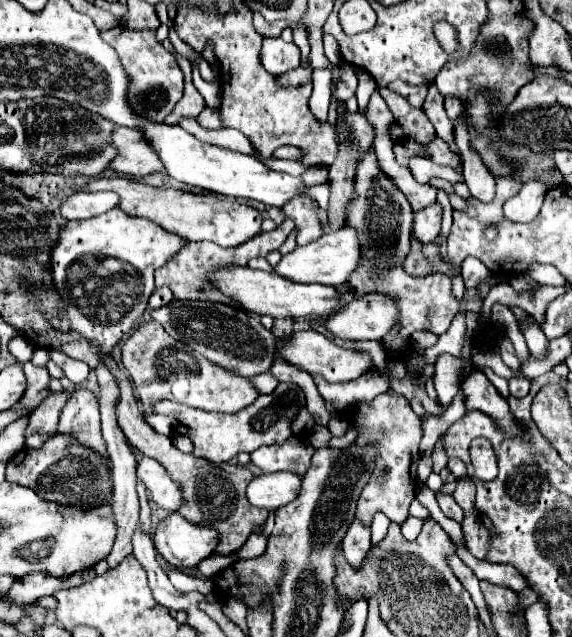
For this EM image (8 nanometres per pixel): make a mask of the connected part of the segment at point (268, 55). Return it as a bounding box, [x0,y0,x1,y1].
[261,38,301,76]

